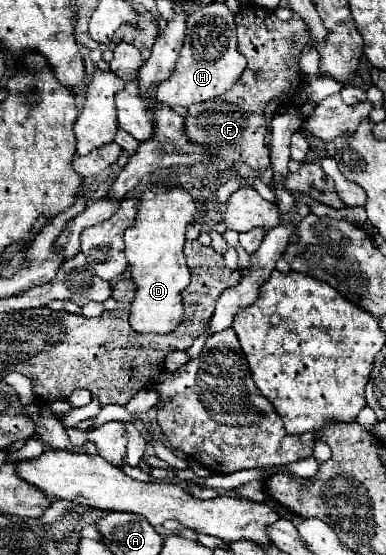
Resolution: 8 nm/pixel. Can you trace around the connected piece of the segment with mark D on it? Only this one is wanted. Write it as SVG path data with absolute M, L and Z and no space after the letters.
M162 182L148 186L142 192L136 222L124 234L126 260L138 286L130 308L130 324L136 332L168 334L182 322L184 310L180 292L190 284L190 270L182 254L186 242L184 234L190 220L196 218L196 212L194 198L180 184Z

